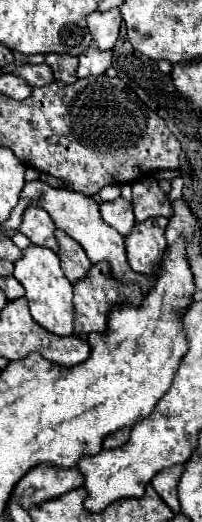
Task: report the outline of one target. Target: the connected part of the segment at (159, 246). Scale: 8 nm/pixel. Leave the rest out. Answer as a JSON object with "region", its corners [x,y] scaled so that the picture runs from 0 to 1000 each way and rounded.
{"region":[[[782,414],[723,425],[683,425],[663,441],[614,456],[634,506],[663,521],[693,525],[762,525],[792,513],[802,490],[822,483],[822,441],[832,421]]]}

